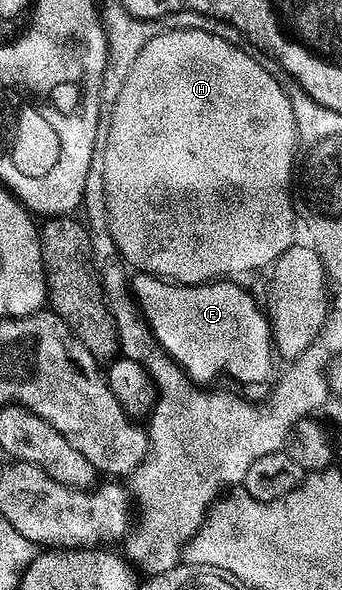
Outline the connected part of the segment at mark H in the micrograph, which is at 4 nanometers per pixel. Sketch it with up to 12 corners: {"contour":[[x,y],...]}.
{"contour":[[196,28],[145,42],[101,140],[123,263],[253,274],[293,106]]}

